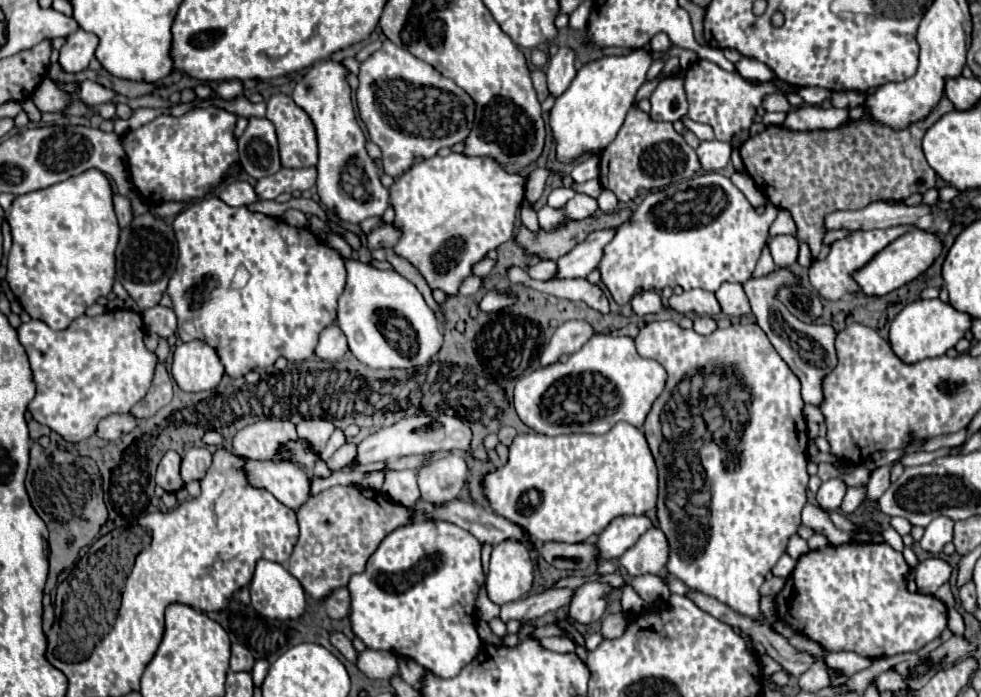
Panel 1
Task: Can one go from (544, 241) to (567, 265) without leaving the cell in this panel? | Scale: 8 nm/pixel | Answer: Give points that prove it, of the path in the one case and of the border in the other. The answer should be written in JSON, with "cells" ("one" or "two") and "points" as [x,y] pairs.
{"cells":"two","points":[[557,261],[562,256],[568,254],[568,252],[571,252],[580,242],[586,240],[592,232],[618,227]]}

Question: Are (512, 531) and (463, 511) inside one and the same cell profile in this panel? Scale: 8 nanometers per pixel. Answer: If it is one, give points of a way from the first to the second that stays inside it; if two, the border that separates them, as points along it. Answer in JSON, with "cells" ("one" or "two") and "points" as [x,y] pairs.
{"cells":"one","points":[[511,530]]}

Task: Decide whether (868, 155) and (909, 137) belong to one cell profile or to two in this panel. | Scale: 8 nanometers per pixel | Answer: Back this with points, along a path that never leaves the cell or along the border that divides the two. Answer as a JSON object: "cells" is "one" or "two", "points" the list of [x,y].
{"cells":"one","points":[[885,140]]}

